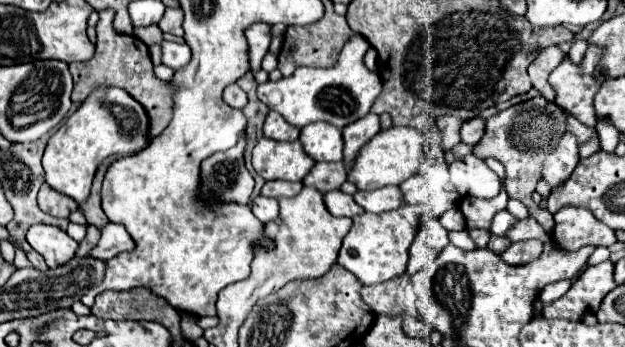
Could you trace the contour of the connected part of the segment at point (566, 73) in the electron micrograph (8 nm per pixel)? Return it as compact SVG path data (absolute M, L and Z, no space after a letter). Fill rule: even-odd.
M588 46L580 66L574 66L570 58L566 58L550 74L550 86L556 92L556 104L590 128L594 128L598 122L592 102L594 102L594 94L600 88L600 82L594 78L592 72L600 56L602 50L598 50L598 46Z

